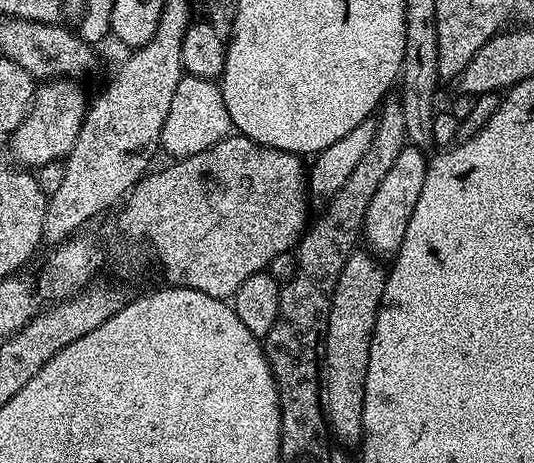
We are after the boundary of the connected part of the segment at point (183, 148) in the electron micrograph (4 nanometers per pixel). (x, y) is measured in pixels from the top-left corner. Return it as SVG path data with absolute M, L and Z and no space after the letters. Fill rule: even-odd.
M181 76L178 87L174 87L174 99L170 99L170 111L166 111L166 123L162 127L160 143L163 152L169 153L169 158L179 159L198 155L198 151L206 151L219 141L225 141L233 132L230 111L226 111L226 99L222 95L219 84L215 80L207 81L201 77Z

